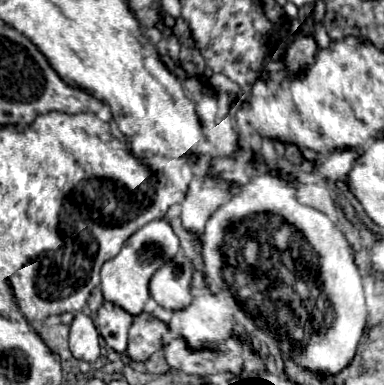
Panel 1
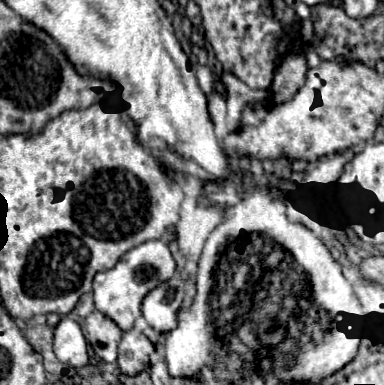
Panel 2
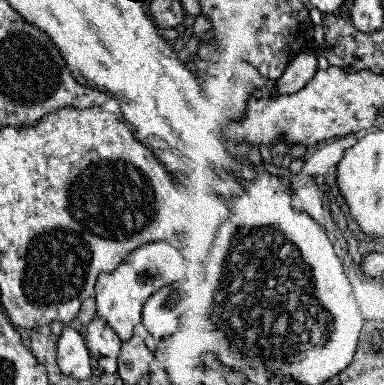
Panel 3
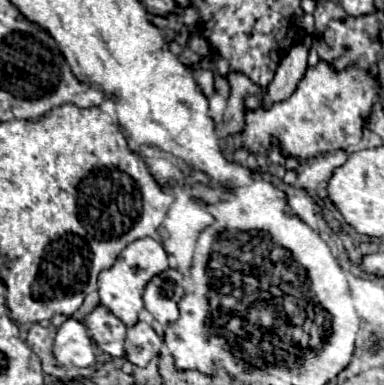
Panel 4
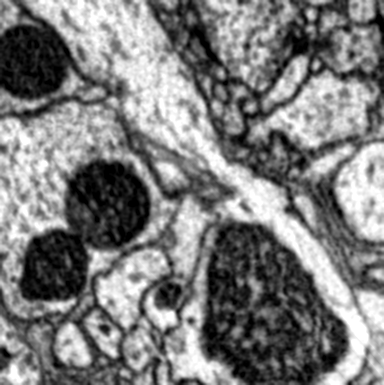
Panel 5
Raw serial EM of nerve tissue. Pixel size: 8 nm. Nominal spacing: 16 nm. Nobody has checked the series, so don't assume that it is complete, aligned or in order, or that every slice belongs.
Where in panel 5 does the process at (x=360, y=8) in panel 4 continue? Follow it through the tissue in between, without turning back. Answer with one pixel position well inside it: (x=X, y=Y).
(x=362, y=8)

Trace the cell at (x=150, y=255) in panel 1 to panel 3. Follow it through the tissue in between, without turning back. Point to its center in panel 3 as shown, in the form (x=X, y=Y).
(x=120, y=297)

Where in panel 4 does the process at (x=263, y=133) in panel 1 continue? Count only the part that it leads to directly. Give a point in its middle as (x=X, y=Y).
(x=325, y=113)

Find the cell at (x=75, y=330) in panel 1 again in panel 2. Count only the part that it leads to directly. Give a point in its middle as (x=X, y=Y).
(x=70, y=346)

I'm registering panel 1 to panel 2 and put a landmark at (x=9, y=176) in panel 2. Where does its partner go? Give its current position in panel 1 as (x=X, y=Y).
(x=0, y=178)

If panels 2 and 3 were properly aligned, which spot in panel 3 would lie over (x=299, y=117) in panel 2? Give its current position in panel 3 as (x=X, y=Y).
(x=302, y=107)

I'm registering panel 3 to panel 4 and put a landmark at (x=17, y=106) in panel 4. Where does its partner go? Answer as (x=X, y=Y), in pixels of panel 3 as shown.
(x=12, y=112)

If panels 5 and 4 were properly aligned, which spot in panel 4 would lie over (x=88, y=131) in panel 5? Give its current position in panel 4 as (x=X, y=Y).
(x=87, y=136)

